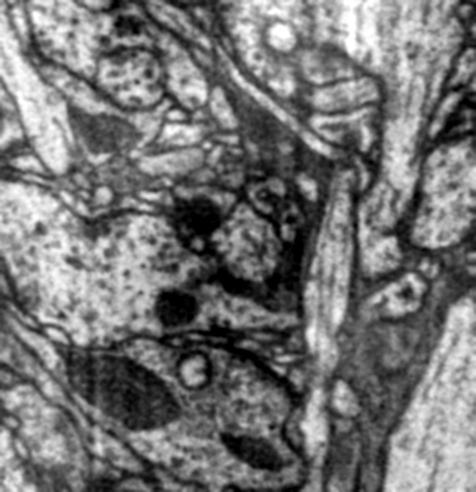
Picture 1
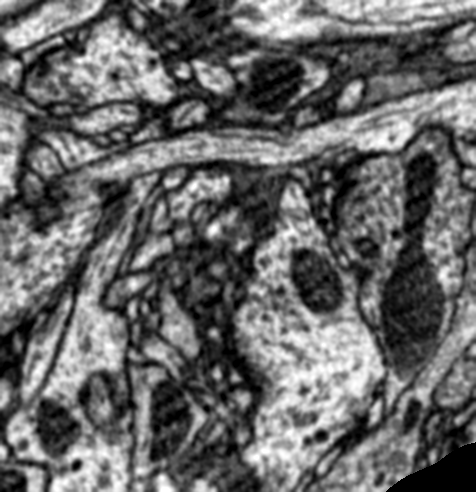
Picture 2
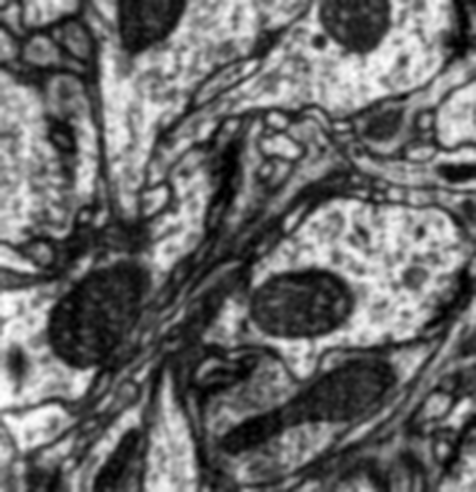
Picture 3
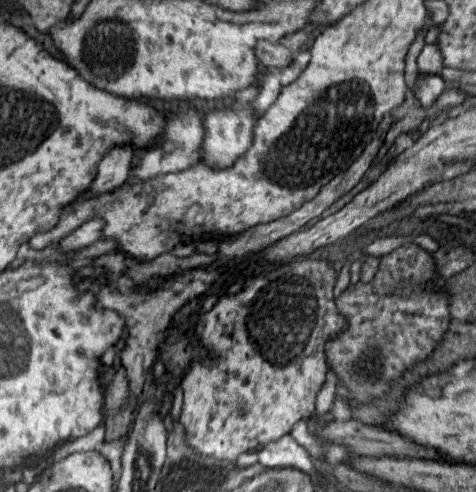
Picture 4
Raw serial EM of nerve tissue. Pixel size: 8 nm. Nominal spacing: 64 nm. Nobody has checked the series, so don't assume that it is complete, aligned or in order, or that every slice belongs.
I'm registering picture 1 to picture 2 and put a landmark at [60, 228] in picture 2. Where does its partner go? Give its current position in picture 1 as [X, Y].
[303, 78]

